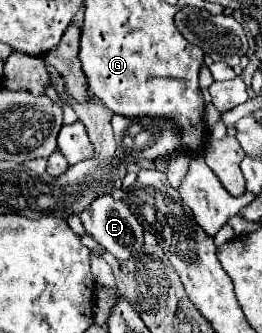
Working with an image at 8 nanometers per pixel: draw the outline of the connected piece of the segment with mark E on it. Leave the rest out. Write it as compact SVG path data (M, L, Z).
M106 195L106 197L96 197L92 201L92 205L88 209L84 209L80 213L80 219L82 219L82 225L86 229L88 235L92 235L96 239L98 245L102 245L104 249L108 249L114 257L118 259L128 259L130 255L142 251L142 225L136 221L136 217L132 215L132 211L128 209L128 205L120 199L114 199L112 195Z

